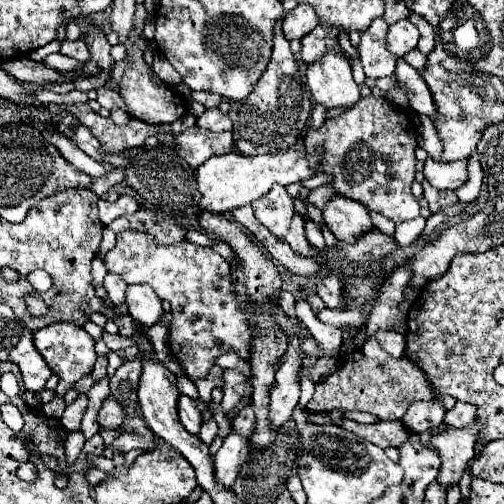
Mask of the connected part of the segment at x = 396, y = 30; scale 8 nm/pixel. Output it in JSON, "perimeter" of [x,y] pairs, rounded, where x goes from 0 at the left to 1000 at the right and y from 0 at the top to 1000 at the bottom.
{"perimeter":[[[798,38],[798,42],[786,42],[782,50],[774,50],[770,73],[766,73],[766,89],[770,89],[770,97],[782,109],[802,113],[810,101],[825,97],[829,77],[833,77],[829,58],[813,42]]]}

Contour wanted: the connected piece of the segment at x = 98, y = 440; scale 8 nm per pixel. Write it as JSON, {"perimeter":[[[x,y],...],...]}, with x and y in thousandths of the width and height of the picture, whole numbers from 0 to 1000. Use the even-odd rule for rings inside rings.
{"perimeter":[[[190,859],[179,875],[171,875],[171,883],[167,883],[167,899],[202,903],[202,895],[206,895],[206,875],[202,875],[202,867]]]}

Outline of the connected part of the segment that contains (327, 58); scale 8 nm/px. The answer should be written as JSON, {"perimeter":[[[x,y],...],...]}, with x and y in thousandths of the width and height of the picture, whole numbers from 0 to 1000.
{"perimeter":[[[647,105],[607,145],[615,185],[647,216],[698,212],[714,196],[714,173],[702,165],[694,125],[683,109]]]}

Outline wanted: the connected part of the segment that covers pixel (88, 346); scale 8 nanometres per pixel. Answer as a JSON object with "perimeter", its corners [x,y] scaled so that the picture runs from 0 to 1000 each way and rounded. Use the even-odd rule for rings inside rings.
{"perimeter":[[[123,637],[115,645],[95,645],[87,653],[67,657],[67,688],[87,708],[87,716],[103,732],[103,740],[111,740],[119,748],[119,756],[115,756],[115,764],[107,772],[111,788],[99,796],[103,804],[99,808],[83,808],[83,815],[87,815],[91,827],[119,831],[123,819],[127,819],[127,812],[131,812],[131,800],[127,800],[131,776],[143,772],[155,752],[163,752],[167,744],[183,740],[183,728],[187,728],[187,716],[190,716],[187,673],[163,649],[155,649],[147,641],[135,641],[135,637]]]}

